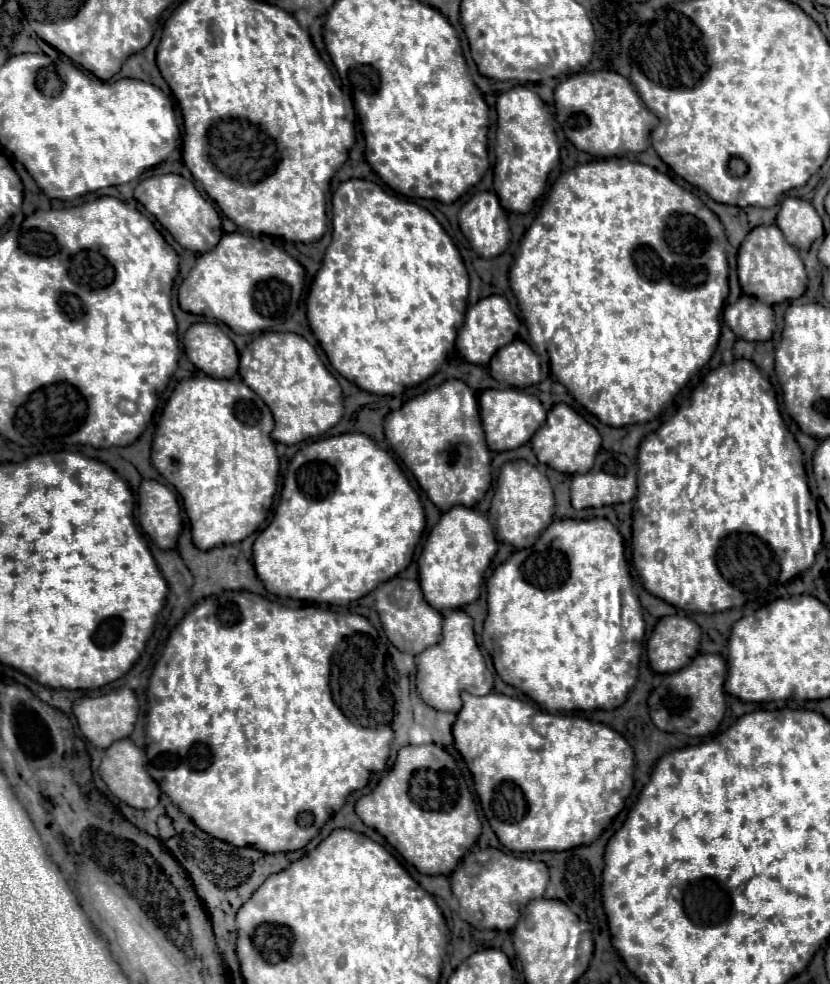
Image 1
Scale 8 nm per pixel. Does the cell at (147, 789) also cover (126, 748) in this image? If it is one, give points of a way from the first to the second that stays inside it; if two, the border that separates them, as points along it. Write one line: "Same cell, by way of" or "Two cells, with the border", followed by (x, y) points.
Same cell, by way of (138, 767)

